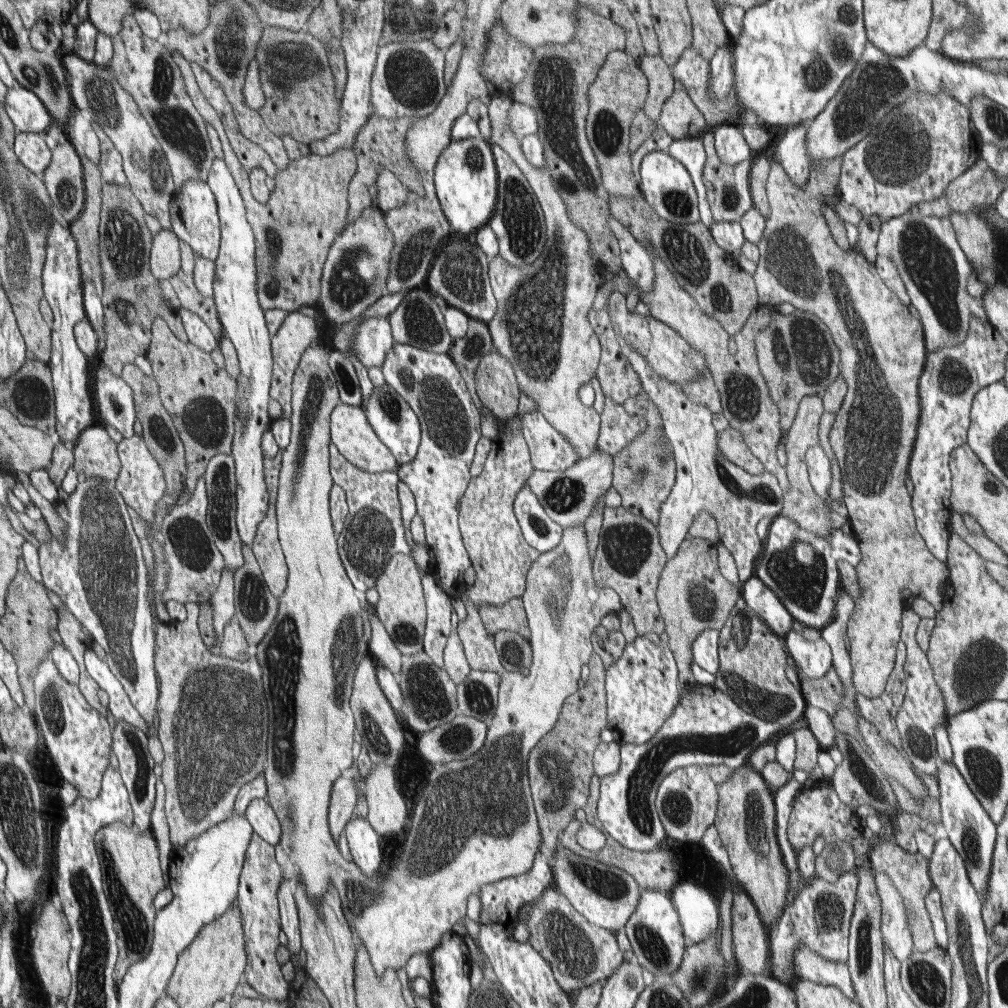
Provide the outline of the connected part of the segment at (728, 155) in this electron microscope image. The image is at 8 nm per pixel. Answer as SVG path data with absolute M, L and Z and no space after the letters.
M734 124L714 128L715 149L724 163L738 164L752 158L751 148Z

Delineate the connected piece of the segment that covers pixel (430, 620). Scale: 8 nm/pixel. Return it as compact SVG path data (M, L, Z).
M421 569L420 574L427 608L423 650L436 666L444 669L442 650L453 630L450 621L452 597L440 588L426 569Z

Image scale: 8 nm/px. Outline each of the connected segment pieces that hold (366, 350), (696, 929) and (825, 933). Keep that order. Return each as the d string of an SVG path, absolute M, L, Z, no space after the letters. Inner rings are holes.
M357 317L337 326L339 331L333 340L335 350L355 356L367 369L381 367L395 344L387 318L371 317L364 320Z
M694 884L677 885L669 896L678 913L683 935L689 942L702 943L711 932L720 930L718 901Z
M853 870L840 875L836 883L828 883L820 877L806 885L800 884L799 892L784 908L776 928L769 933L772 951L772 977L785 985L792 985L797 976L793 964L793 952L804 945L817 952L824 959L835 963L846 963L849 957L849 928L856 904L858 879Z

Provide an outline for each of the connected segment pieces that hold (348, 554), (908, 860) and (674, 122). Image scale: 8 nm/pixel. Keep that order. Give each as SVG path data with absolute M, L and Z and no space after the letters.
M334 443L329 444L330 474L333 484L342 487L346 493L348 516L344 530L338 534L338 551L341 563L349 579L363 595L374 588L382 568L396 553L410 555L410 546L406 541L406 530L401 517L401 504L397 493L397 484L401 481L397 472L366 472L348 462L339 453Z
M889 838L887 841L878 841L878 844L872 845L869 862L873 870L878 869L878 872L884 872L886 878L902 895L905 907L908 908L908 916L910 916L910 930L912 930L914 944L936 944L936 938L932 932L932 922L930 922L930 916L926 912L926 904L924 904L924 898L933 888L928 870L929 859L924 858L918 852L912 853L904 850L895 840Z
M675 81L673 93L662 105L658 126L673 140L702 137L707 122L700 109L693 103L686 87Z

